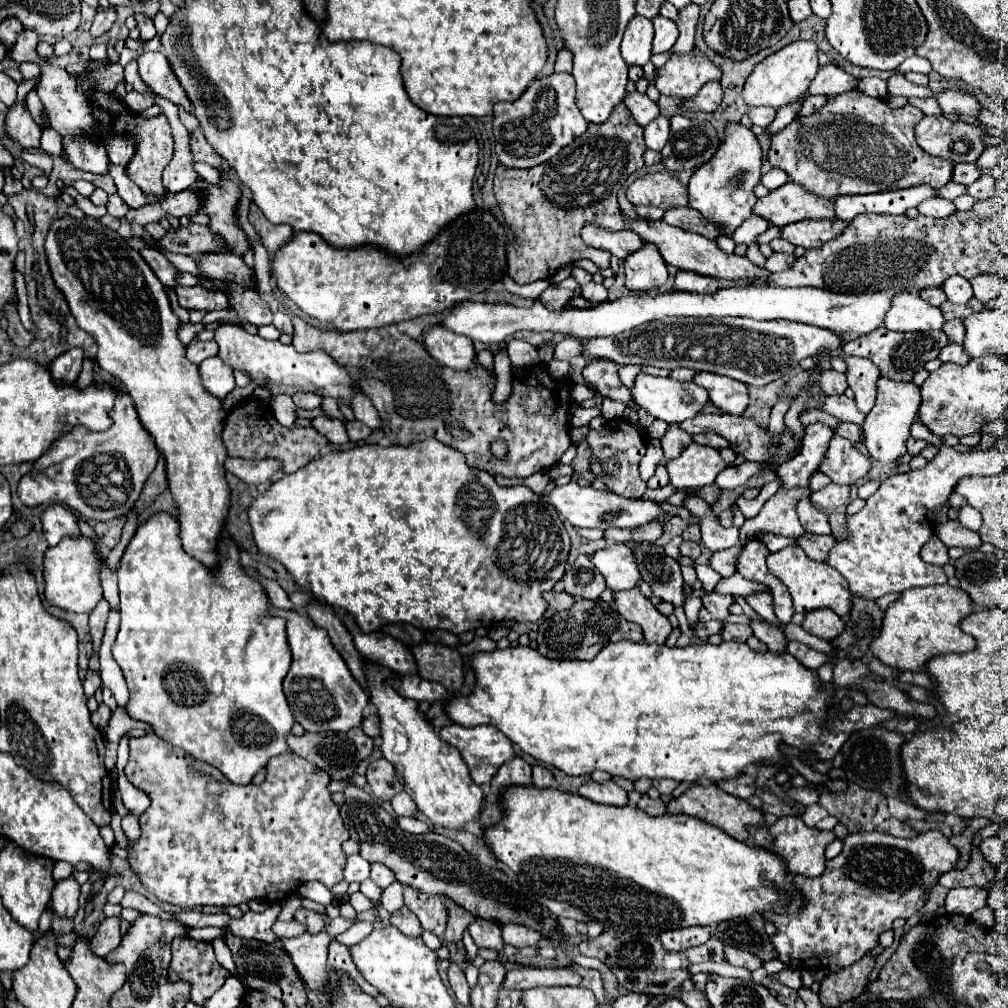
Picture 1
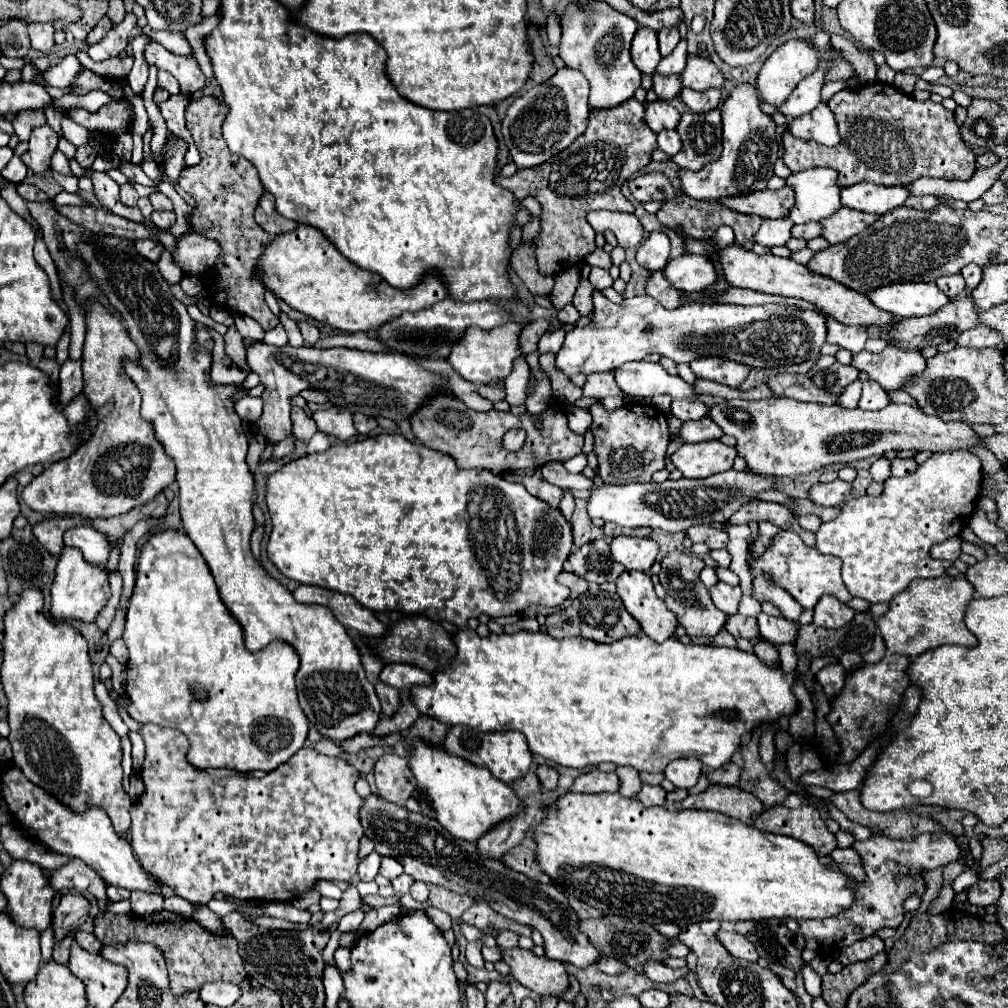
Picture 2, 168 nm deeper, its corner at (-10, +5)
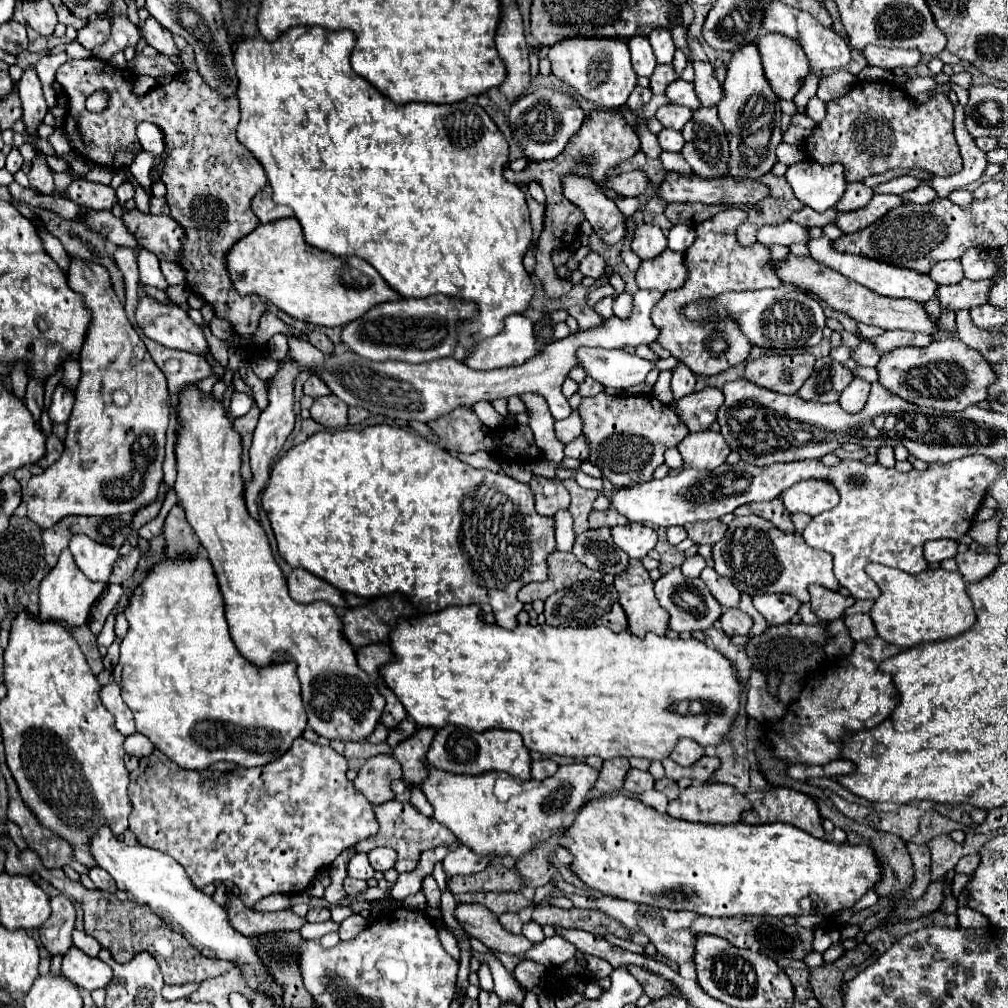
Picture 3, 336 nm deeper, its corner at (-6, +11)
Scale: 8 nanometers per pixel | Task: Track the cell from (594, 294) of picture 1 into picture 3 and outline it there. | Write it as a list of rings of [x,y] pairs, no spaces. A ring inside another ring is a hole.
[[[590,252],[582,262],[580,262],[580,272],[584,276],[592,276],[592,278],[600,278],[604,274],[604,268],[606,268],[606,262],[600,254],[596,252]]]

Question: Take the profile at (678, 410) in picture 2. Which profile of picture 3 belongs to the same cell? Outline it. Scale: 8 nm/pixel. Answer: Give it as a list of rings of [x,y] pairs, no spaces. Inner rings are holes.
[[[678,364],[674,370],[672,370],[672,396],[674,400],[680,400],[688,394],[694,392],[694,384],[696,384],[696,376],[694,372],[684,366],[684,364]]]

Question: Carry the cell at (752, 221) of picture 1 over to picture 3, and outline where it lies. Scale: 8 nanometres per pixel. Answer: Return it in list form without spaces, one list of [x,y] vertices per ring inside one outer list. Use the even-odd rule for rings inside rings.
[[[780,222],[780,224],[766,224],[758,230],[756,238],[760,244],[770,246],[770,244],[782,244],[790,246],[794,242],[808,242],[808,228],[798,226],[796,222]]]

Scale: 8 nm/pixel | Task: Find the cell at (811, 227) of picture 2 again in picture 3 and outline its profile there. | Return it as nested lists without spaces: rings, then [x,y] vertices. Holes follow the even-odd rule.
[[[802,208],[802,210],[794,212],[790,216],[790,220],[794,220],[796,224],[800,224],[804,228],[814,228],[814,226],[820,226],[822,228],[822,226],[834,222],[834,214],[836,214],[834,208],[830,208],[830,210],[822,212],[822,214],[814,214],[814,210],[810,210],[810,208]]]

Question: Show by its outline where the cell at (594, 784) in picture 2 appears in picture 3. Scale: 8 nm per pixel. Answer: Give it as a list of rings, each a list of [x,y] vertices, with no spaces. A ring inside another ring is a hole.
[[[576,762],[576,764],[568,764],[568,766],[560,766],[558,772],[546,780],[528,780],[528,782],[520,782],[520,794],[512,796],[508,802],[500,802],[494,798],[492,790],[494,790],[494,782],[500,774],[494,772],[486,772],[486,774],[478,774],[478,776],[466,776],[466,774],[454,774],[454,772],[444,772],[440,768],[434,768],[428,764],[428,778],[422,782],[422,792],[426,794],[428,802],[434,808],[434,818],[446,826],[462,844],[470,846],[472,850],[476,850],[476,854],[494,854],[494,856],[512,856],[512,858],[520,858],[522,854],[526,854],[530,850],[530,846],[534,846],[532,838],[540,838],[546,840],[550,838],[552,830],[562,828],[564,826],[564,818],[572,812],[576,812],[584,802],[588,792],[594,788],[596,780],[598,780],[598,770],[594,770],[592,766],[588,766],[586,762]],[[510,804],[522,804],[522,814],[516,814],[516,810]]]

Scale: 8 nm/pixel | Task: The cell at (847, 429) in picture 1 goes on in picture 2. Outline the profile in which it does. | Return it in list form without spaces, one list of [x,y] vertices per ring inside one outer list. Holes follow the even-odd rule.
[[[736,398],[732,402],[722,402],[722,404],[714,404],[710,408],[710,418],[724,430],[724,434],[734,436],[736,438],[736,450],[738,456],[742,456],[748,464],[748,468],[752,472],[764,474],[764,476],[798,476],[798,474],[808,474],[812,470],[820,470],[824,466],[830,464],[846,464],[852,460],[860,460],[860,458],[868,458],[868,456],[882,456],[890,450],[930,450],[932,454],[936,452],[954,452],[954,450],[972,450],[976,446],[984,444],[984,438],[978,436],[970,424],[954,420],[954,422],[946,422],[938,416],[928,416],[924,412],[920,412],[914,406],[908,404],[894,404],[890,402],[886,408],[878,410],[878,412],[866,412],[860,408],[848,410],[842,408],[838,404],[830,404],[830,406],[822,406],[822,404],[814,404],[814,402],[798,402],[792,398],[762,398],[762,400],[742,400]],[[744,410],[750,414],[750,422],[742,424],[736,422],[734,412]]]

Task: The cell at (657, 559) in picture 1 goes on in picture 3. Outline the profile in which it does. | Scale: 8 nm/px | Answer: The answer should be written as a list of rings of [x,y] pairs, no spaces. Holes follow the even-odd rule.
[[[674,566],[660,580],[656,580],[654,588],[656,588],[658,602],[670,612],[670,622],[668,624],[676,632],[706,630],[706,628],[710,628],[722,616],[722,606],[710,594],[708,586],[700,578],[686,578],[678,566]]]

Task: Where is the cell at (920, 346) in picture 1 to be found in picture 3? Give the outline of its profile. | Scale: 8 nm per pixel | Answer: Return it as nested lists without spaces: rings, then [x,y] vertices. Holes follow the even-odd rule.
[[[960,280],[958,284],[950,286],[940,286],[938,288],[938,304],[942,310],[948,312],[960,312],[960,310],[970,310],[976,306],[986,304],[986,294],[990,290],[992,282],[970,282],[970,280]]]

